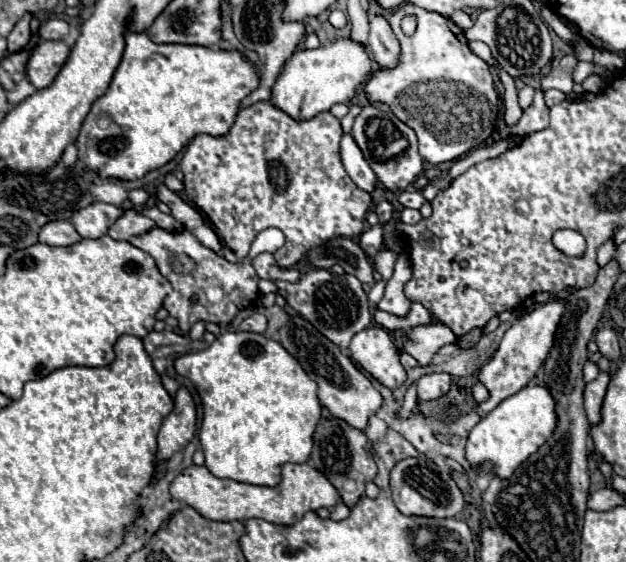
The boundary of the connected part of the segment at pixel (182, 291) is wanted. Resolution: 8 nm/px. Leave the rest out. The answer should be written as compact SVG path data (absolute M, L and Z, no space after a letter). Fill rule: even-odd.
M154 227L150 231L146 231L144 235L136 235L134 239L130 239L132 245L136 245L138 249L150 253L160 269L160 273L172 283L172 293L164 299L164 307L168 309L168 313L172 317L178 319L178 327L182 333L188 333L190 327L196 321L214 321L214 323L228 323L236 317L236 313L240 309L252 307L256 303L258 297L258 275L254 271L254 267L250 265L250 261L262 253L262 251L278 251L284 245L284 235L278 229L264 229L254 245L252 245L252 253L242 261L242 263L230 263L224 257L216 255L214 251L210 251L208 247L202 247L198 243L198 239L190 233L170 233L164 231L160 227ZM208 287L218 287L222 289L222 299L218 303L210 303L206 299L206 289ZM192 297L196 297L196 303L192 303Z

